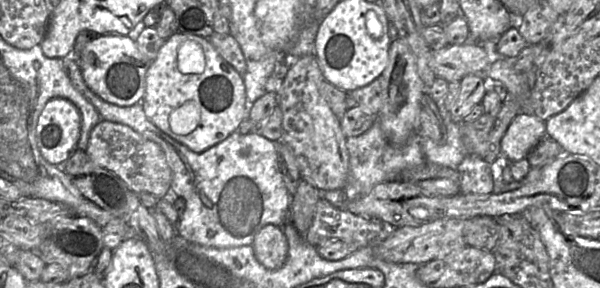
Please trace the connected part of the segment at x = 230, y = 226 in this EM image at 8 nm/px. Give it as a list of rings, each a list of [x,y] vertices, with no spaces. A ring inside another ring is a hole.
[[[72,54],[65,58],[65,69],[73,86],[96,108],[102,120],[127,125],[162,148],[172,170],[171,191],[163,199],[159,199],[154,209],[149,210],[160,211],[174,225],[179,222],[178,235],[201,246],[230,248],[252,245],[256,234],[266,225],[283,227],[289,222],[289,207],[293,195],[289,193],[284,182],[277,142],[265,138],[258,132],[250,132],[245,135],[233,132],[225,140],[204,152],[195,153],[156,127],[146,117],[141,103],[132,106],[118,106],[102,100],[93,93],[85,84],[78,61]],[[177,198],[183,198],[186,203],[185,210],[180,217],[173,206]]]

